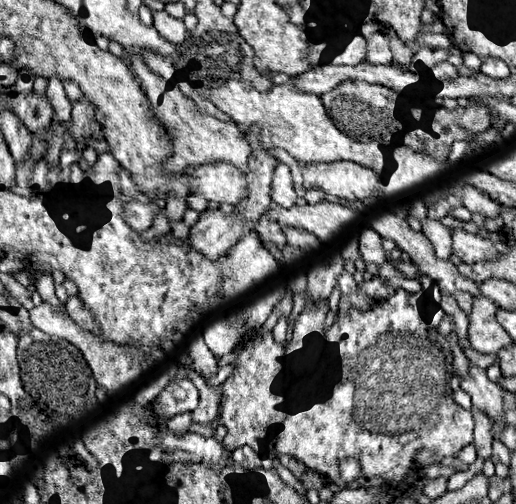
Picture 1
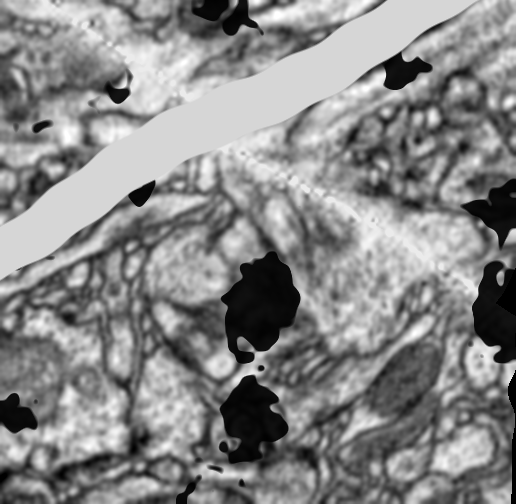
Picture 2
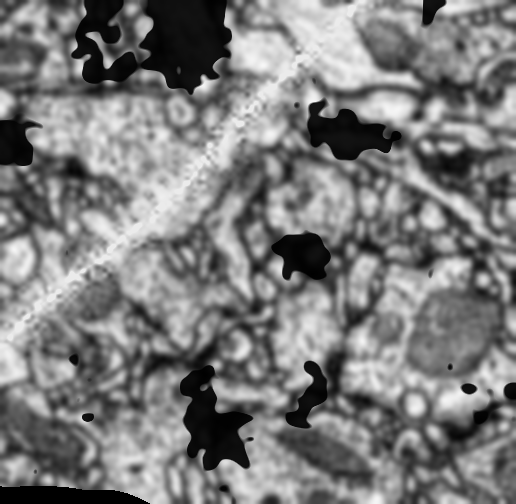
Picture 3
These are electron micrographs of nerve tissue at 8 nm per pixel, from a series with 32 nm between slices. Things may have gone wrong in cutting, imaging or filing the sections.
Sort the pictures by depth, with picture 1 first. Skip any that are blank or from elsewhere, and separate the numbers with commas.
1, 2, 3

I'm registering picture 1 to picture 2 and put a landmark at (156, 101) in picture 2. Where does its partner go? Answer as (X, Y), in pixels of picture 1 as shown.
(297, 148)

